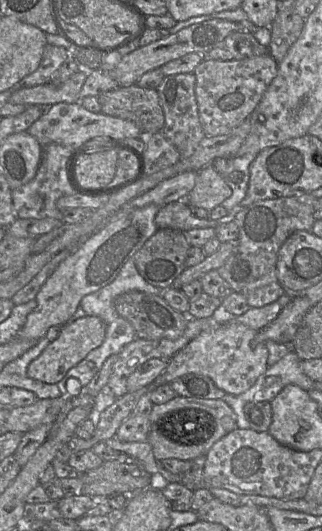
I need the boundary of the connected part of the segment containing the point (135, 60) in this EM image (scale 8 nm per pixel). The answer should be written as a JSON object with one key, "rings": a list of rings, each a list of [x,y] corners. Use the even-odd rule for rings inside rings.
{"rings":[[[213,18],[200,23],[195,23],[167,37],[154,41],[148,45],[141,46],[133,52],[121,57],[120,61],[110,72],[116,79],[118,86],[128,87],[137,84],[139,78],[150,70],[161,68],[164,64],[189,53],[206,54],[221,43],[229,34],[243,30],[251,30],[248,22],[233,22]]]}

